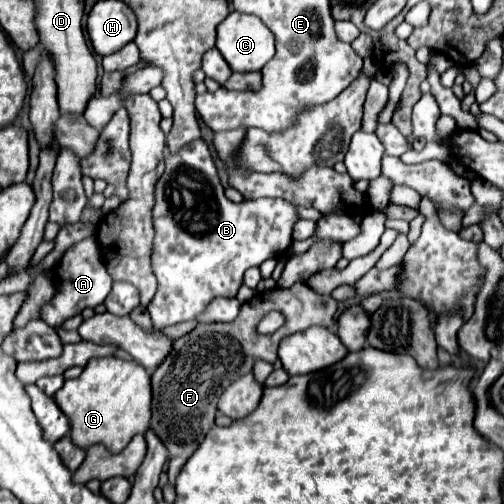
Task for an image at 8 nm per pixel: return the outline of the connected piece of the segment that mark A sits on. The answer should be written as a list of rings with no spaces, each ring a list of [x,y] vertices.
[[[84,238],[82,242],[78,242],[70,250],[66,250],[66,254],[60,260],[56,276],[58,276],[56,294],[54,294],[52,302],[42,308],[42,320],[54,328],[60,326],[66,318],[80,314],[84,308],[88,308],[88,306],[94,308],[94,306],[102,304],[112,288],[112,278],[108,276],[108,272],[104,268],[100,248],[94,238]]]

